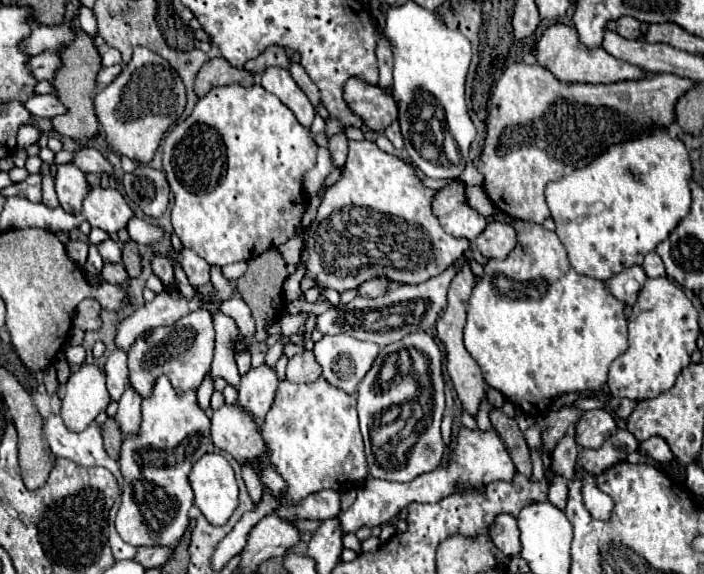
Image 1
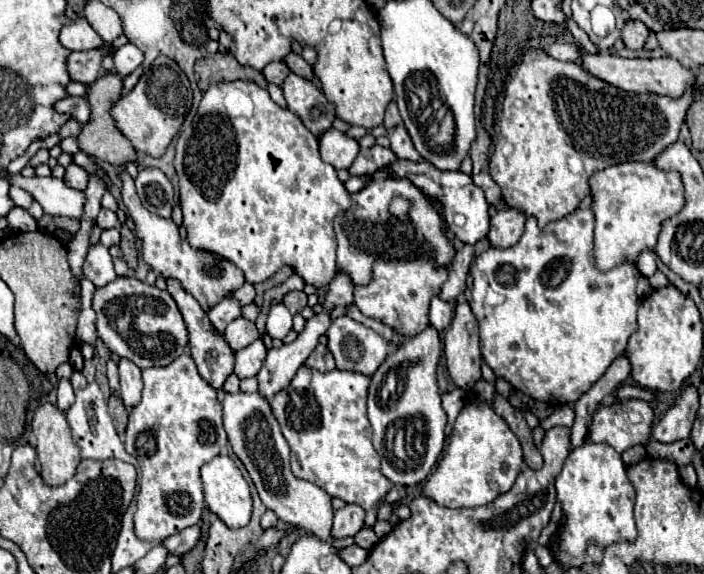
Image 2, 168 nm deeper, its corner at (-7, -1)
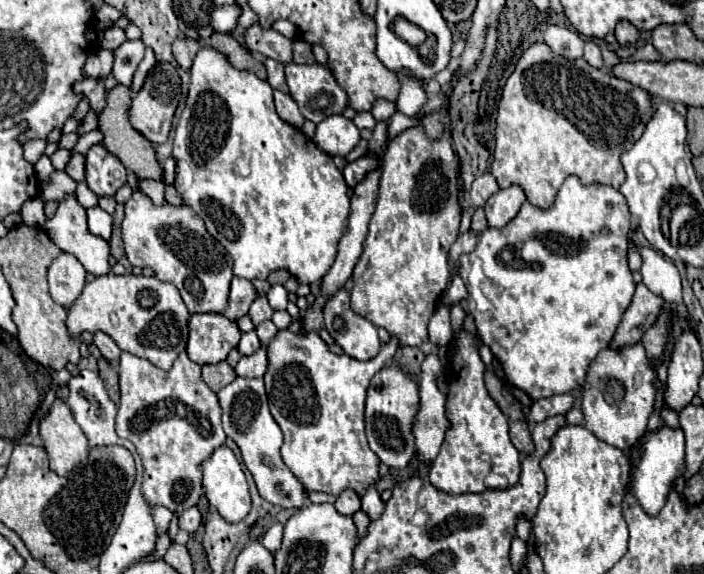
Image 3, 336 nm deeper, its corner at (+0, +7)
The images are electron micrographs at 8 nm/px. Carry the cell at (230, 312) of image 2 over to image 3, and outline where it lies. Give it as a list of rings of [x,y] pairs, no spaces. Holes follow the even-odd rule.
[[[234,276],[232,284],[230,284],[228,306],[226,306],[226,310],[222,314],[226,314],[226,318],[230,318],[230,320],[236,320],[236,318],[248,314],[248,308],[250,308],[254,298],[256,298],[256,290],[252,288],[250,280]]]

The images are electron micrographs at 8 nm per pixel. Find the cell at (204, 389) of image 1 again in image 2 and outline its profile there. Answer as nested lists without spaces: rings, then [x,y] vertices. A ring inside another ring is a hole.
[[[167,280],[169,284],[169,294],[175,298],[181,314],[183,314],[183,320],[187,324],[187,330],[189,330],[189,352],[191,352],[191,358],[195,360],[197,364],[197,370],[199,374],[215,388],[223,388],[223,382],[227,380],[227,376],[233,372],[233,364],[235,364],[235,352],[229,348],[229,344],[225,342],[225,336],[217,334],[211,320],[207,318],[207,314],[201,310],[201,306],[197,304],[197,300],[187,294],[181,284],[177,284],[177,280]]]

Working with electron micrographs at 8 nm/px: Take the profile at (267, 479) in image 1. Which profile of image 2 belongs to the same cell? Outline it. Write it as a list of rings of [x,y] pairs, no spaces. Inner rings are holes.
[[[259,392],[227,394],[223,400],[223,426],[233,446],[233,452],[245,464],[263,504],[273,510],[281,522],[289,526],[301,526],[305,532],[313,532],[319,538],[327,540],[331,536],[333,520],[331,496],[313,482],[293,476],[289,466],[289,444],[281,434],[281,428],[265,396],[261,396]]]

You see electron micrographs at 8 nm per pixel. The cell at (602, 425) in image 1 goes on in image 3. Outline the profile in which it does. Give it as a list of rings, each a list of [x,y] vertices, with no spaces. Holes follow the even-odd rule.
[[[634,344],[630,348],[612,350],[604,348],[594,364],[590,364],[586,382],[584,382],[584,426],[594,432],[600,440],[606,440],[608,444],[628,450],[632,448],[638,438],[646,432],[648,414],[654,408],[654,386],[656,372],[652,370],[652,362],[646,358],[646,352],[642,344]]]

